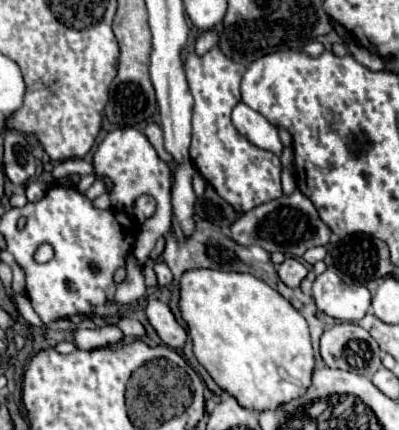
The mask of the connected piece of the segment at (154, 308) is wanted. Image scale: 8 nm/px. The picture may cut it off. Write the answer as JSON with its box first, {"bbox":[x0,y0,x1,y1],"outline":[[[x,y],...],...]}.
{"bbox":[147,299,187,349],"outline":[[[151,299],[149,305],[147,305],[147,319],[149,323],[155,327],[157,335],[161,337],[161,341],[171,347],[171,349],[181,349],[187,341],[187,331],[183,325],[177,323],[175,315],[171,313],[169,305],[157,301],[157,299]]]}

